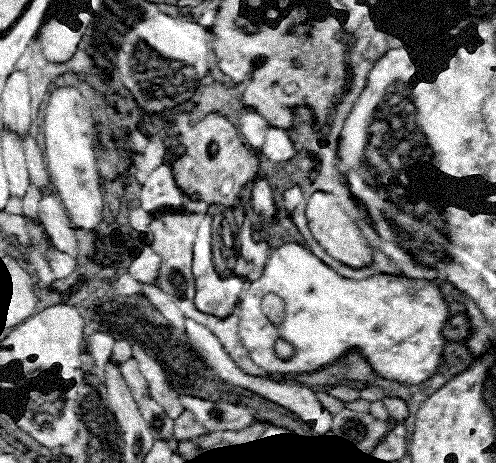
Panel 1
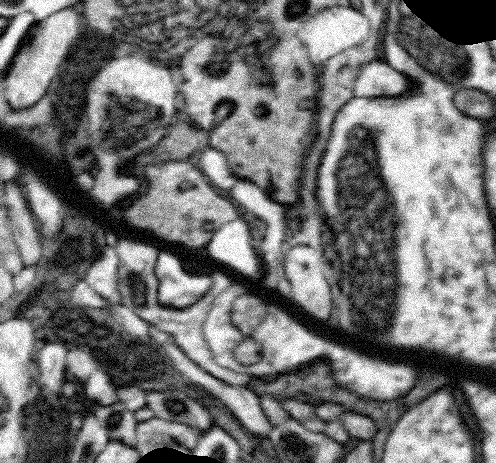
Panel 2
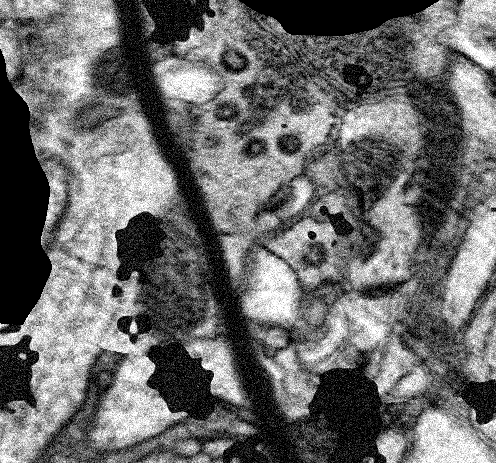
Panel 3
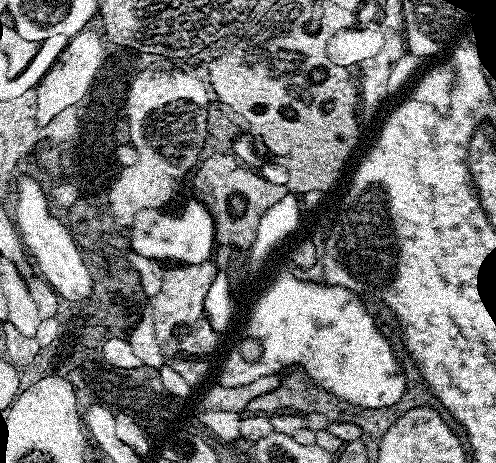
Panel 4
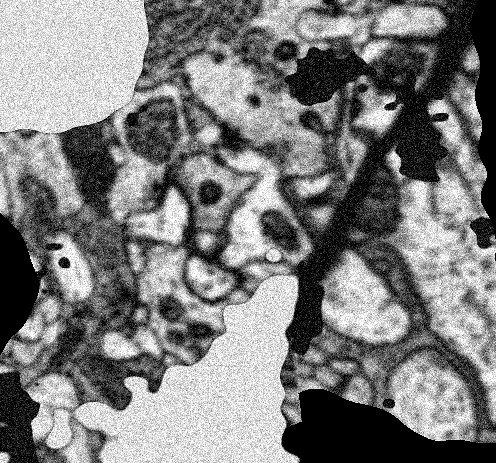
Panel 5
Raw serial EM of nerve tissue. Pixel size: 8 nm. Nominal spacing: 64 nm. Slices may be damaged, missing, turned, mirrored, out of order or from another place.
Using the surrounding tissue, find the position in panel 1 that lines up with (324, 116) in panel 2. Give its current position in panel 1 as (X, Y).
(363, 71)

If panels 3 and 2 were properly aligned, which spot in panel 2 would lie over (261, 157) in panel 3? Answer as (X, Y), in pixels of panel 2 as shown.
(251, 125)

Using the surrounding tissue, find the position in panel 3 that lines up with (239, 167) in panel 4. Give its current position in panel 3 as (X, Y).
(308, 215)

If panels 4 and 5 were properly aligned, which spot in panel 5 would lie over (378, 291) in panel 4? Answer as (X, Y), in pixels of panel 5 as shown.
(375, 233)

